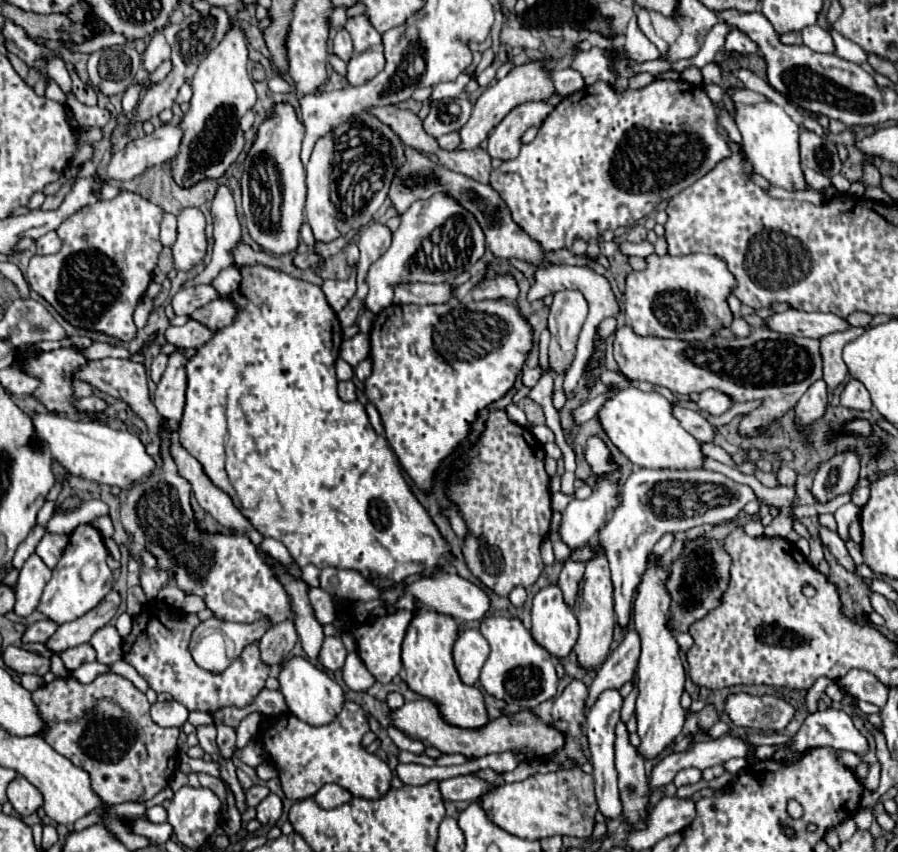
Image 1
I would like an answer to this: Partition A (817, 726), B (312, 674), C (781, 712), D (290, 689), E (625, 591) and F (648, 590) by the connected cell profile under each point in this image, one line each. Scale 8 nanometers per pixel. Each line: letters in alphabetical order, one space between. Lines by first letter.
A
B D
C
E
F

